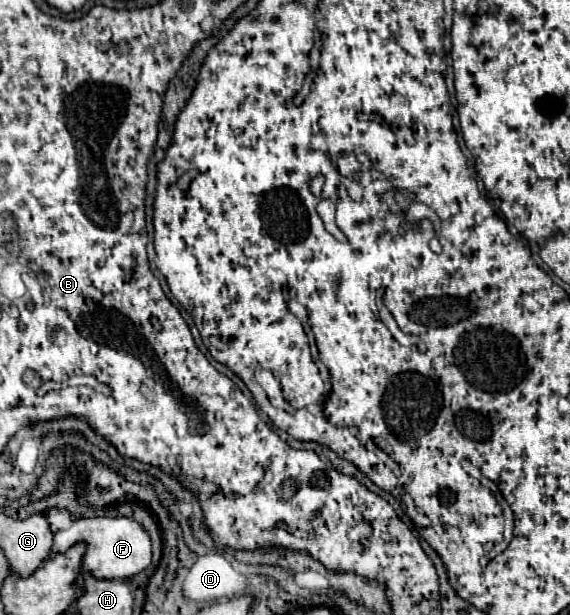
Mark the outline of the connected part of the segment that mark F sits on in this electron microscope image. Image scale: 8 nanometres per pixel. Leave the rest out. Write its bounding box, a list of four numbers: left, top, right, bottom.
[52,516,152,580]

